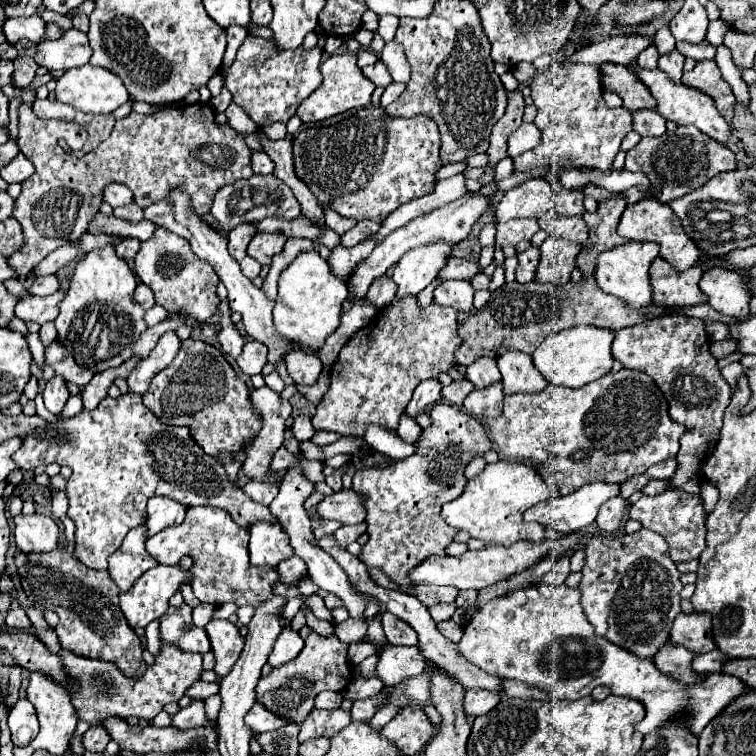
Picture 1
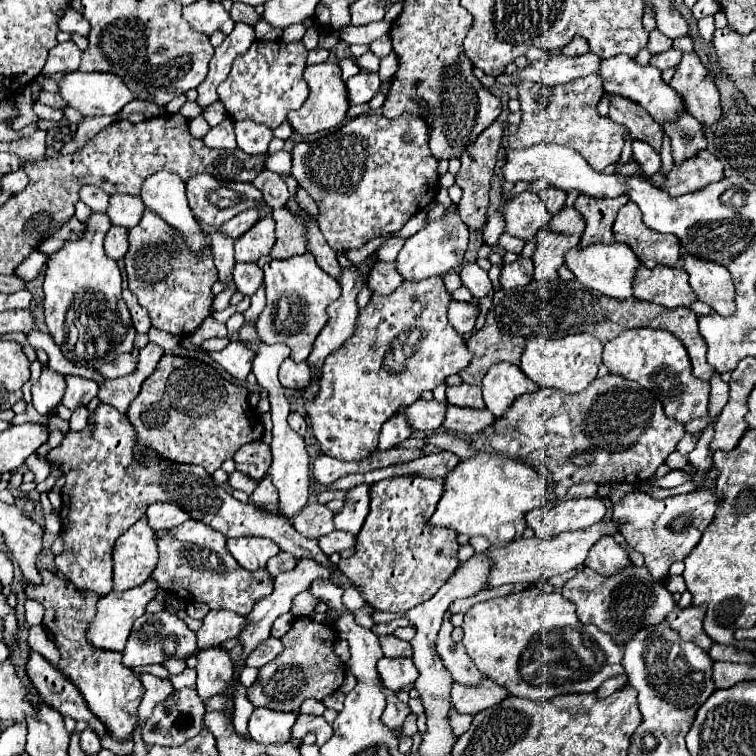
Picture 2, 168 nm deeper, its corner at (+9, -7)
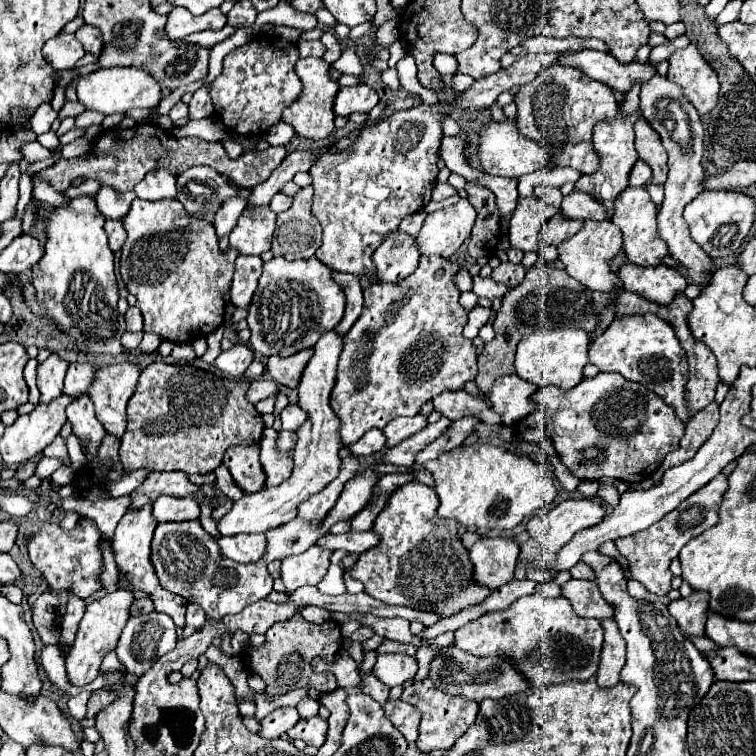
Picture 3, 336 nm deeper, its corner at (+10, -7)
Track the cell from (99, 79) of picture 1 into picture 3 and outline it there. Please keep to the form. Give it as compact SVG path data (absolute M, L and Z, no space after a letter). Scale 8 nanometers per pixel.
M107 68L107 70L95 70L87 76L81 76L75 82L77 98L87 110L101 112L105 116L109 114L123 114L131 108L153 108L161 100L161 86L137 68Z

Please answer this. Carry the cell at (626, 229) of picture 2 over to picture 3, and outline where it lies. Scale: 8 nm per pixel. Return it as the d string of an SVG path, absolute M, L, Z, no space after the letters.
M645 186L641 188L627 188L623 190L613 206L615 214L611 218L611 222L621 230L623 234L623 246L625 246L625 254L629 258L629 262L639 264L639 266L657 266L661 264L669 250L665 246L665 240L659 238L657 234L657 206L651 202Z

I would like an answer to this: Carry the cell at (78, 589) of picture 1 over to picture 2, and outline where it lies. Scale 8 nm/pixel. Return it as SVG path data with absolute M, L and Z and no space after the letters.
M50 570L42 572L42 586L28 584L26 596L38 600L46 608L44 626L54 636L54 642L62 654L58 664L60 672L72 680L90 712L106 726L106 732L112 740L130 740L138 722L138 706L144 696L144 686L138 674L122 664L120 652L100 652L90 648L90 644L86 642L88 620L92 620L96 614L98 596L92 592L78 592L70 582L58 578Z

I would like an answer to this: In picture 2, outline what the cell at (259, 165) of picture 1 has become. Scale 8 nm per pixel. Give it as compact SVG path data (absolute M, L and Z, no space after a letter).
M262 170L252 184L262 192L262 196L266 196L266 202L270 202L270 208L274 210L282 208L290 198L286 182L270 170Z

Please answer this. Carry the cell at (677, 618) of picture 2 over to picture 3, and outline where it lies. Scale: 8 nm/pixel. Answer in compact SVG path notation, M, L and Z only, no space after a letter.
M693 592L687 598L671 602L669 614L677 620L679 628L689 636L705 636L705 620L709 608L709 594Z

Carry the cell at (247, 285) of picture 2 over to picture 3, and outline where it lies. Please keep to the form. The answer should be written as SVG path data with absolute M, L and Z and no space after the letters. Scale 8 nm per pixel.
M239 256L235 260L235 276L231 284L231 302L237 308L247 308L251 296L257 288L257 280L261 276L263 260L259 256Z

